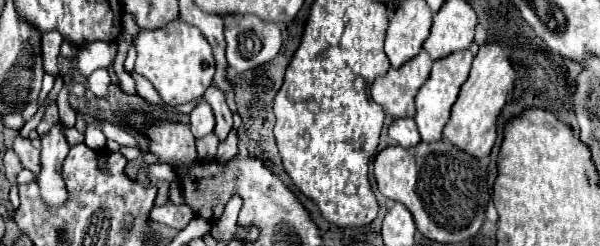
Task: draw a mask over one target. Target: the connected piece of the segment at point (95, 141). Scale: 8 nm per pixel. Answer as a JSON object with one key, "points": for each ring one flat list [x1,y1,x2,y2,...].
{"points":[[87,124,85,144,87,144,89,148,93,148,93,150,101,150,101,148,105,148,105,142,107,142,107,138,105,138,101,126,99,126,99,124]]}

